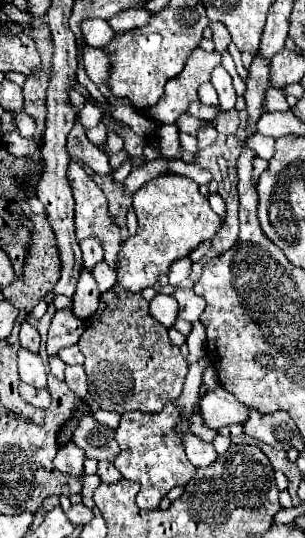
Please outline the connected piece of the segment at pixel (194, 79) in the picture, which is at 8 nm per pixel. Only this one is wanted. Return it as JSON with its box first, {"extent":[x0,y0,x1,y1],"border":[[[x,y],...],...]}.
{"extent":[147,47,221,125],"border":[[[195,47],[191,51],[183,71],[167,81],[165,93],[161,99],[153,105],[147,107],[147,117],[161,123],[161,125],[171,125],[175,119],[187,111],[187,107],[195,101],[199,101],[199,87],[207,81],[211,81],[211,69],[221,63],[221,55],[217,51],[203,51],[201,47]]]}

